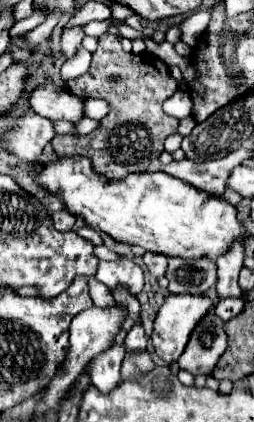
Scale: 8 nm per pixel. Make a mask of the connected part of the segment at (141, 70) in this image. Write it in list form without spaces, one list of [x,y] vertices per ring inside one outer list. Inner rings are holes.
[[[104,34],[98,40],[98,50],[92,54],[90,70],[80,78],[68,80],[66,86],[72,94],[106,100],[112,110],[102,120],[102,126],[92,134],[56,136],[52,148],[56,156],[90,158],[94,172],[110,180],[120,180],[132,172],[148,172],[162,154],[166,136],[174,134],[178,128],[178,120],[162,112],[164,100],[178,90],[176,80],[168,74],[168,66],[150,52],[138,56],[124,52],[120,38],[114,34]],[[112,76],[118,76],[120,82],[112,82]]]

